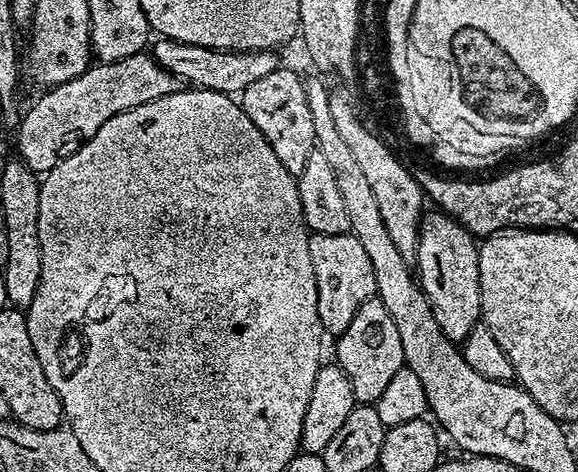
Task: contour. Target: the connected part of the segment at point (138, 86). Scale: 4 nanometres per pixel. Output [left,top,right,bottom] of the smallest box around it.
[18,52,182,175]

